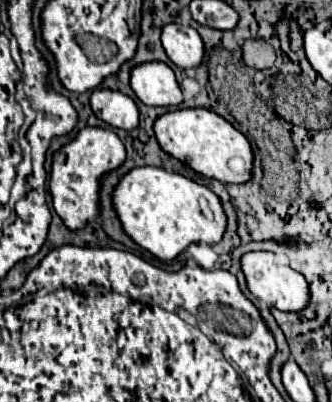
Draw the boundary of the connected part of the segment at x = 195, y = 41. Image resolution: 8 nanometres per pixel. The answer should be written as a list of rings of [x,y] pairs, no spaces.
[[[170,23],[162,31],[162,45],[170,61],[180,69],[196,69],[204,59],[204,41],[190,25]]]

